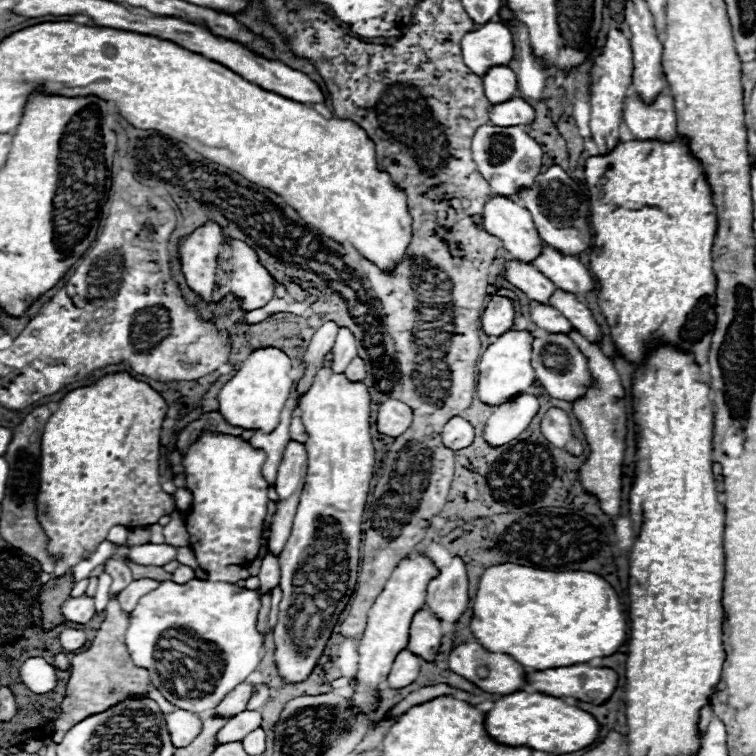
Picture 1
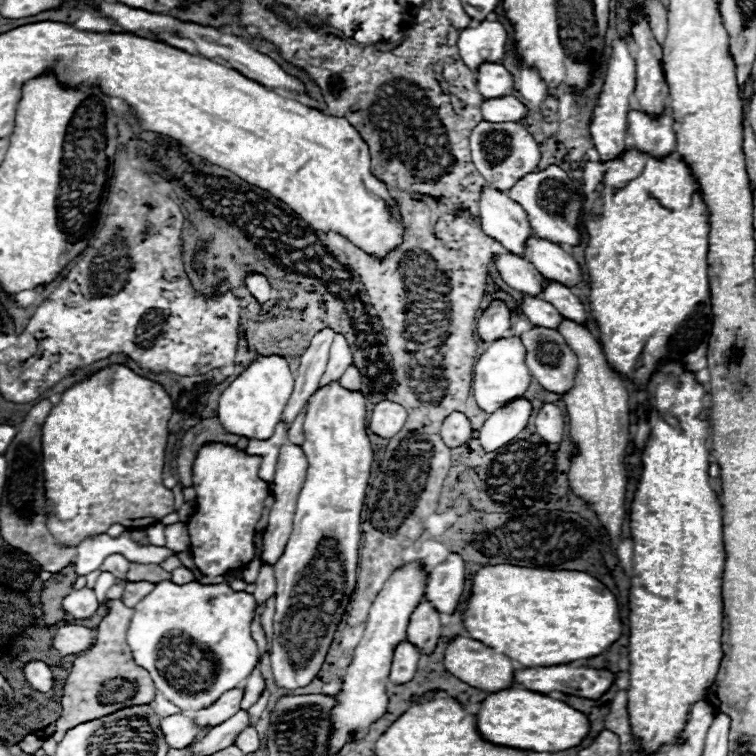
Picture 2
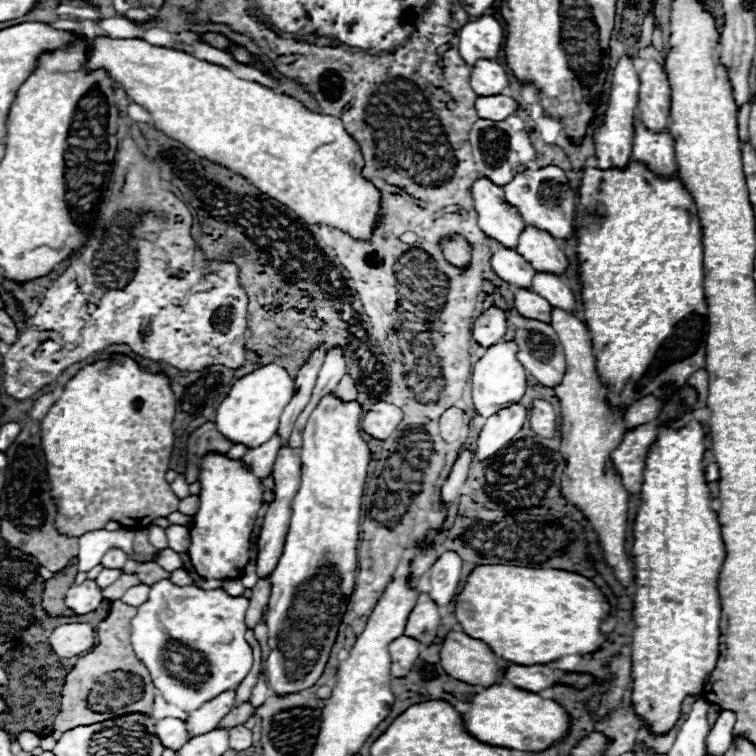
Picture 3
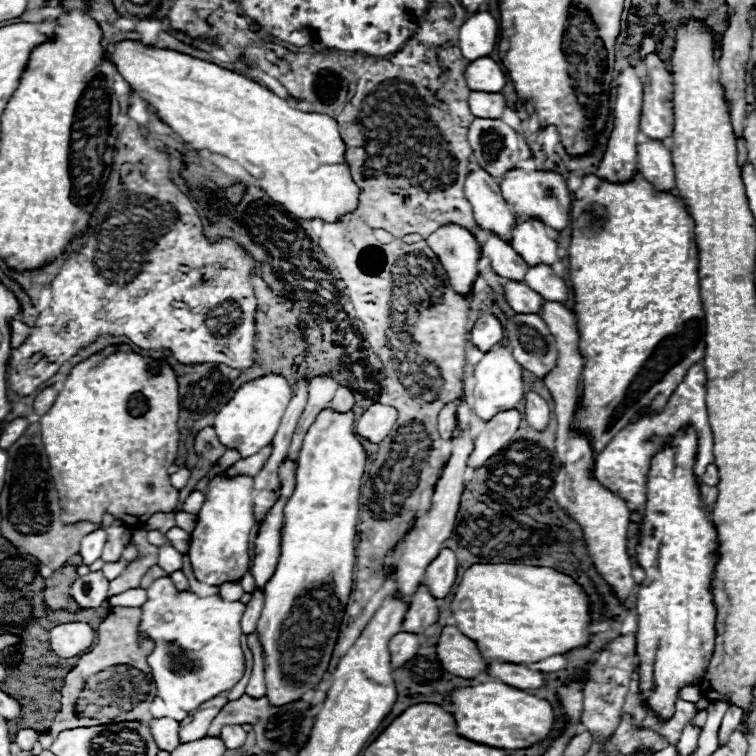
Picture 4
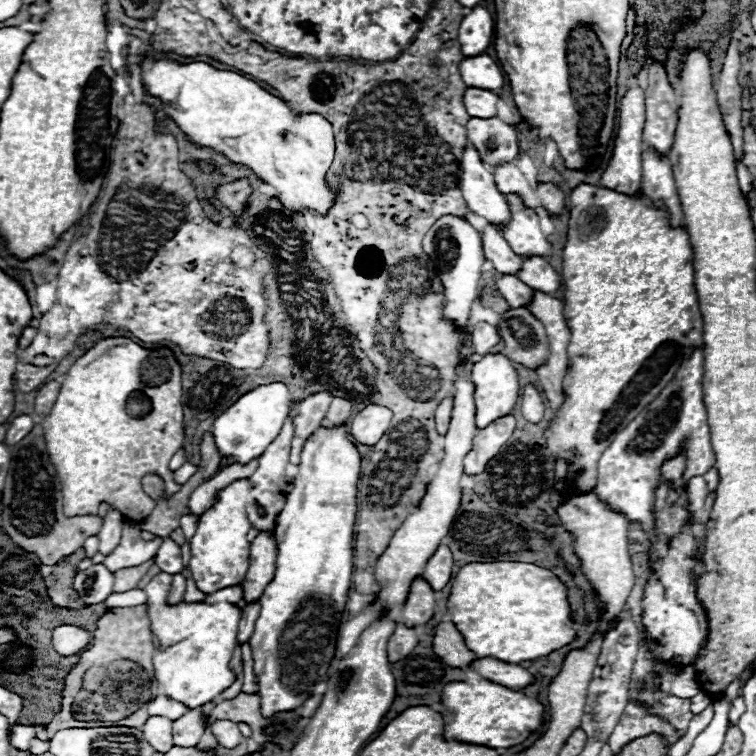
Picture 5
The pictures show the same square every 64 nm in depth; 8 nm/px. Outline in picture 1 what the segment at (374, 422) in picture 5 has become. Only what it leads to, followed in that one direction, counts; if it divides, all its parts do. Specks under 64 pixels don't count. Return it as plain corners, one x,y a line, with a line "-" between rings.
394,398
380,404
378,416
376,416
378,432
396,438
402,432
406,432
406,428
410,428
410,424
412,424
412,408
410,406
402,404
400,400
394,400

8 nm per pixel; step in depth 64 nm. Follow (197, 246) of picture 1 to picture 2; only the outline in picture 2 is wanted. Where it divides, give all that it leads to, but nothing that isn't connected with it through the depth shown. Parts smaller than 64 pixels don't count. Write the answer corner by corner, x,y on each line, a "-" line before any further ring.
252,272
252,274
246,276
244,282
246,282
248,292
250,292
260,304
264,304
266,300
270,300
272,294
274,294
274,290
272,290
272,286
270,286
270,282
268,282
268,278
266,278
264,274

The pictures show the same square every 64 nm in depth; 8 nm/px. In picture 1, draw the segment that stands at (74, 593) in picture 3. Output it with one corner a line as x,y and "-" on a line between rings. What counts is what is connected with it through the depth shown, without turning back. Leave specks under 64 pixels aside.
80,596
80,598
68,598
62,608
60,608
62,616
68,622
76,622
76,624
86,624
92,616
94,616
94,600

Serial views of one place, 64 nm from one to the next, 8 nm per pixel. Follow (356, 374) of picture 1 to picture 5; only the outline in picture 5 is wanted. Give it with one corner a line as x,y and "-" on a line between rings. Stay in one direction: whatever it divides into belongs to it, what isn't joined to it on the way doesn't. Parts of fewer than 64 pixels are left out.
334,398
330,404
330,410
326,412
326,418
330,424
342,424
350,418
352,404
348,398

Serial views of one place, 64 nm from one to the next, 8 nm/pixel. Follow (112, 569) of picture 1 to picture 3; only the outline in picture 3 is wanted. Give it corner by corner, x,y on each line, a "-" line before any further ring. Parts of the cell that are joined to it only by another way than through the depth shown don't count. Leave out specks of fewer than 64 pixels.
108,550
104,554
104,558
102,558
102,566
104,568
120,568
122,570
126,560
128,560
128,556
122,550

